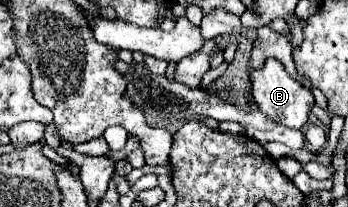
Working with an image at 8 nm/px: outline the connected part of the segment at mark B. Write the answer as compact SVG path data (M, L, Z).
M266 58L262 68L252 68L250 70L250 80L252 80L252 96L258 108L272 120L288 126L288 128L302 128L308 122L310 108L314 104L314 96L310 90L306 90L298 80L294 80L284 64L274 58Z

